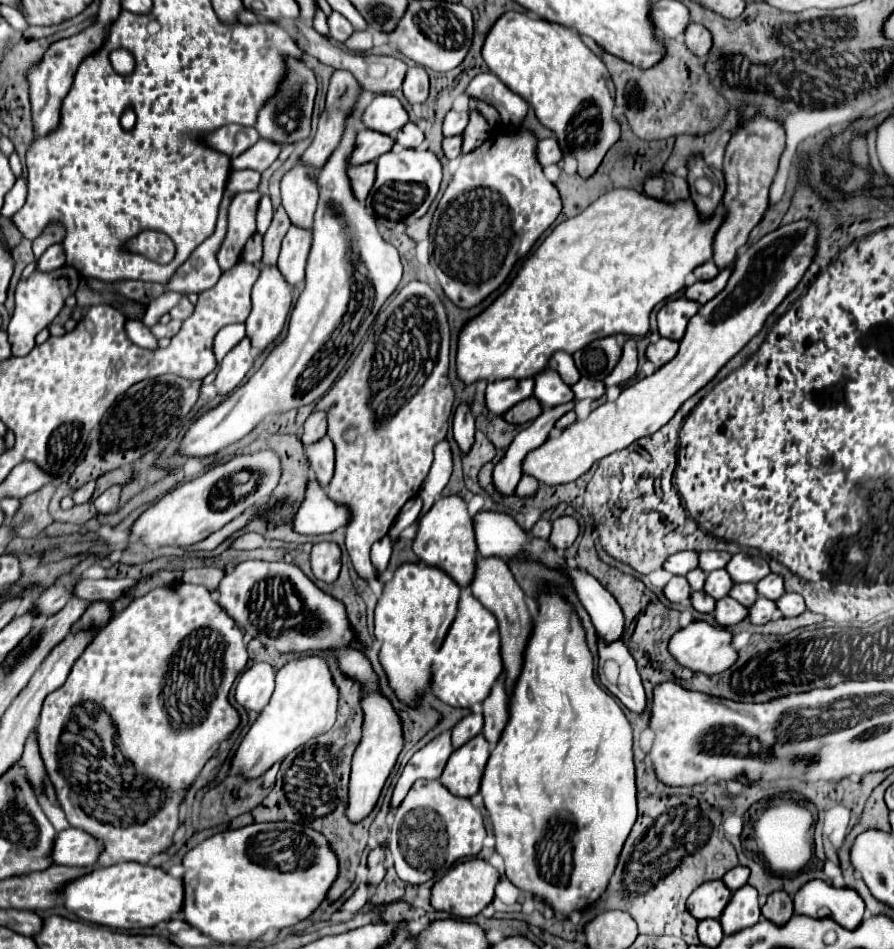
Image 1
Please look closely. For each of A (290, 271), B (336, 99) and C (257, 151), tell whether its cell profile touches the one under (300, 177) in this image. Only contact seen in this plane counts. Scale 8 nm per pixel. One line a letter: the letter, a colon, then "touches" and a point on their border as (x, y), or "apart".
A: touches (301, 227)
B: touches (308, 165)
C: apart

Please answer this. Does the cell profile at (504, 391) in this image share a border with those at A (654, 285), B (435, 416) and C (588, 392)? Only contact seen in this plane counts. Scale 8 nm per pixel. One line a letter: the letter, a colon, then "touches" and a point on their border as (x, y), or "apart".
A: touches (509, 378)
B: apart
C: apart

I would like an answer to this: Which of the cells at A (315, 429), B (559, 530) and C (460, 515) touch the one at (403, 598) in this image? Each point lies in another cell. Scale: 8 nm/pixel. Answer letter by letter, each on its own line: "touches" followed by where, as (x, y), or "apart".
A: apart
B: apart
C: touches (444, 572)

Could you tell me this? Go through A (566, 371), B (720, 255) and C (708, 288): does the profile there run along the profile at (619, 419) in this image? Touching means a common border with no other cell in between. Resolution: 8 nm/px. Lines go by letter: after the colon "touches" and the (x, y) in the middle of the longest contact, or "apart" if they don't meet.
A: apart
B: touches (737, 256)
C: touches (721, 290)

